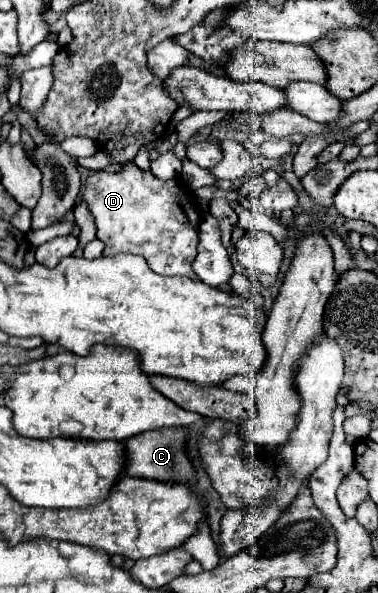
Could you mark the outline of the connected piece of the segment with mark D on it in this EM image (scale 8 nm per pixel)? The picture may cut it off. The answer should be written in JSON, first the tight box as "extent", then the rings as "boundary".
{"extent":[81,164,201,278],"boundary":[[[131,164],[119,172],[95,172],[91,178],[87,178],[81,198],[87,204],[91,216],[95,218],[97,238],[105,244],[103,256],[115,256],[119,252],[139,254],[147,260],[149,268],[161,276],[195,278],[191,264],[197,256],[197,242],[199,242],[197,224],[201,220],[201,208],[199,208],[195,196],[193,196],[193,202],[189,200],[181,180],[165,182],[165,180],[153,176],[151,170],[141,172],[135,164]]]}

